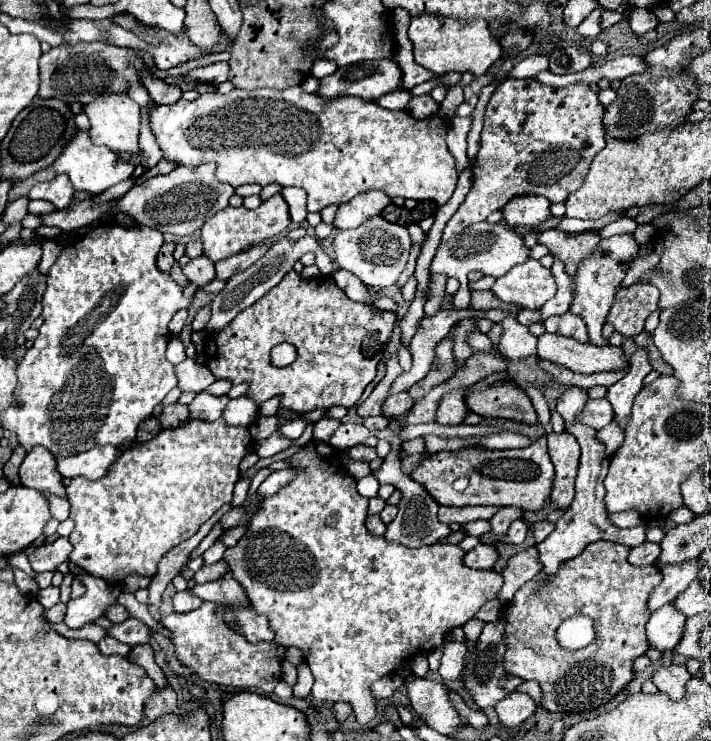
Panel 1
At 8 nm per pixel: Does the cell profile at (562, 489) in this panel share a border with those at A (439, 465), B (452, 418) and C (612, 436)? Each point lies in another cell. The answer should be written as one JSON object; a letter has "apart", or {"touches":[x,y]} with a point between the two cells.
{"A":{"touches":[552,465]},"B":"apart","C":"apart"}

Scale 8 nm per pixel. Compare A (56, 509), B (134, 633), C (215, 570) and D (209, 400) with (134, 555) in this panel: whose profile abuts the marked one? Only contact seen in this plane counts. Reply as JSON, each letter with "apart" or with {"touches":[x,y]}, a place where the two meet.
{"A":{"touches":[69,505]},"B":"apart","C":"apart","D":{"touches":[204,421]}}

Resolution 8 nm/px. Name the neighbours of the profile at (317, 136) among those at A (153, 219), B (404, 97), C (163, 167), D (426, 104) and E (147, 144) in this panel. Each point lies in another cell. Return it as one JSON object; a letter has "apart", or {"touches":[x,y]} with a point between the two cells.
{"A":{"touches":[215,171]},"B":{"touches":[388,108]},"C":{"touches":[170,161]},"D":{"touches":[417,117]},"E":{"touches":[154,134]}}

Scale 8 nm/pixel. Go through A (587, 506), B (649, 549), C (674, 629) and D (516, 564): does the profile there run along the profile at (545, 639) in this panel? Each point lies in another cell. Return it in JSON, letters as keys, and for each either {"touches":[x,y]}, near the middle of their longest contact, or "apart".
{"A":{"touches":[583,550]},"B":{"touches":[637,565]},"C":{"touches":[645,631]},"D":{"touches":[519,589]}}

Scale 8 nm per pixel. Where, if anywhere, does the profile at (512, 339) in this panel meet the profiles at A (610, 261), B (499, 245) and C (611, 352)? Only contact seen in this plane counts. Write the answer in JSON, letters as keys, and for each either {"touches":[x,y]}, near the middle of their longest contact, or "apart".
{"A":"apart","B":"apart","C":{"touches":[536,346]}}

